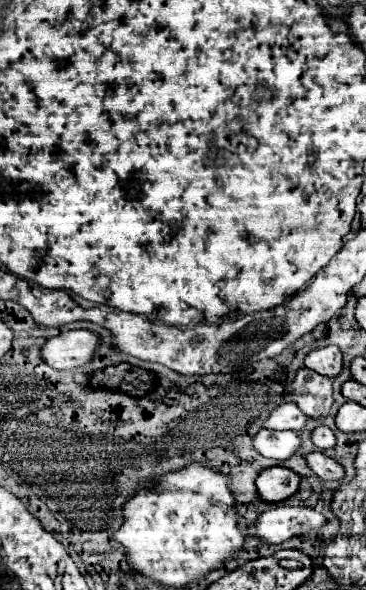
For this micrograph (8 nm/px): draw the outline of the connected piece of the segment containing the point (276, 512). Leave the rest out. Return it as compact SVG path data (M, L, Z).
M280 505L262 513L256 521L256 535L266 543L282 543L312 529L320 529L328 519L314 507Z

